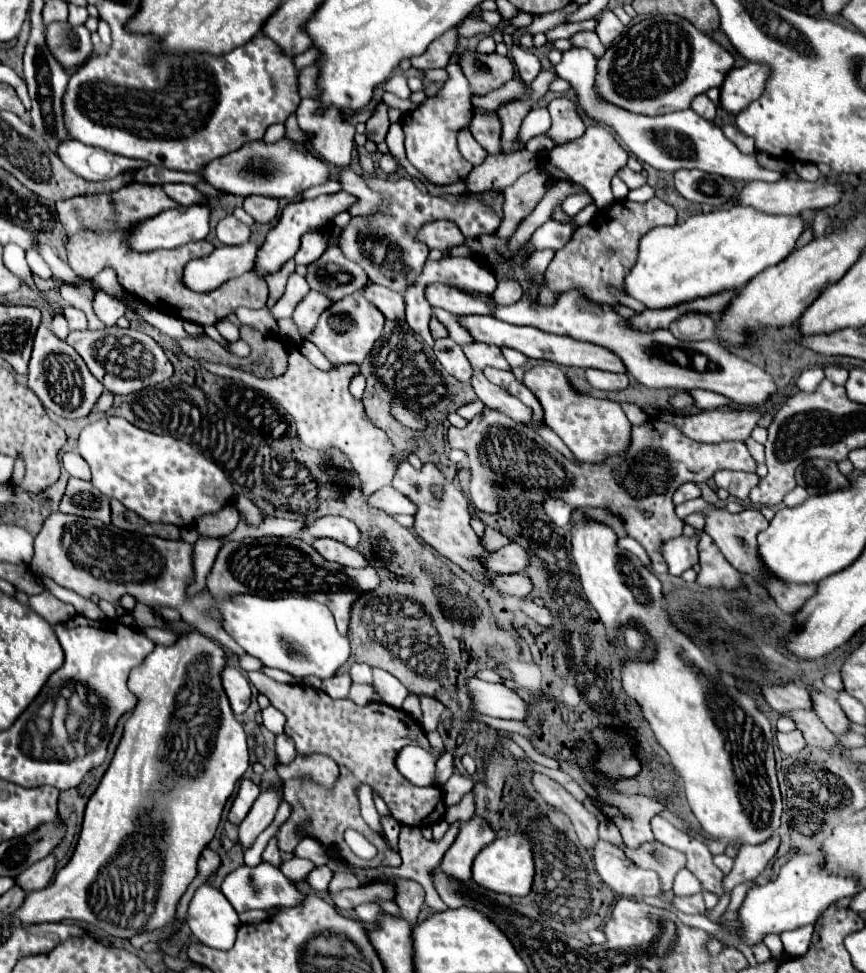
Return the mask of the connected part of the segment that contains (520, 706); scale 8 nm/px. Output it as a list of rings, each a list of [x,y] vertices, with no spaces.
[[[478,678],[468,682],[470,696],[474,706],[484,716],[494,718],[508,718],[508,720],[526,720],[528,718],[528,704],[508,686],[504,684],[490,684]]]

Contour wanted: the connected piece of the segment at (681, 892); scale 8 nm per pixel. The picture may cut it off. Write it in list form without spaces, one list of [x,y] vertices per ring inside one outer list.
[[[682,868],[682,870],[676,874],[674,894],[676,894],[676,896],[692,896],[692,894],[698,894],[698,892],[702,892],[700,882],[696,880],[696,876],[694,876],[692,872],[688,872],[686,868]]]

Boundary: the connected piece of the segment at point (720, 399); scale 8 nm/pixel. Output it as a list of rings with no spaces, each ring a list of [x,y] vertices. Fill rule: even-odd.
[[[690,390],[690,396],[694,399],[696,408],[700,410],[724,408],[724,406],[730,406],[732,404],[725,396],[708,390]]]

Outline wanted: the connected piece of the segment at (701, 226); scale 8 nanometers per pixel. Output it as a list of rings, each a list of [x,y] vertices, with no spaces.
[[[732,204],[730,208],[712,210],[706,214],[694,214],[682,224],[654,228],[640,240],[638,260],[632,272],[626,276],[626,294],[644,302],[648,308],[670,308],[696,298],[712,296],[722,290],[738,290],[746,286],[754,276],[758,276],[764,268],[782,262],[794,250],[794,244],[802,230],[804,220],[800,214],[774,216],[742,204]]]

